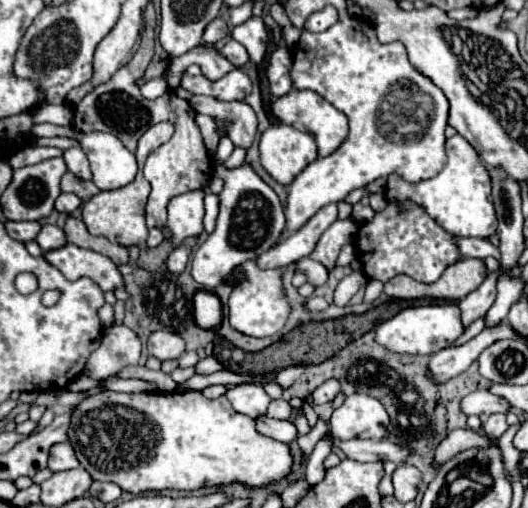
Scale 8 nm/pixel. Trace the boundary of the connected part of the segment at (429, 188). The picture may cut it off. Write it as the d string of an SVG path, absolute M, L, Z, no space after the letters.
M453 135L445 143L447 149L447 165L441 173L421 183L407 183L401 175L391 173L387 177L387 199L413 199L417 205L425 207L431 219L435 219L447 233L455 237L491 237L497 231L497 217L493 211L491 199L491 183L489 175L485 175L485 167L477 159L477 151L461 139L461 135Z

